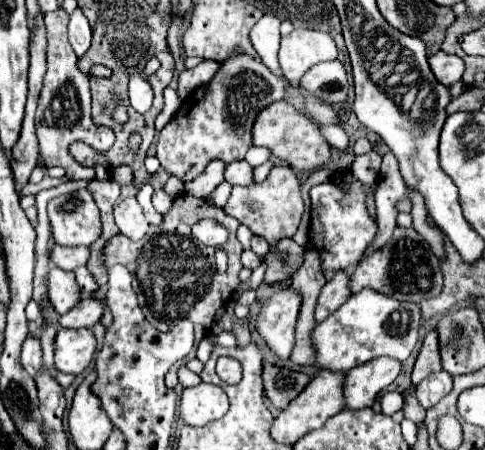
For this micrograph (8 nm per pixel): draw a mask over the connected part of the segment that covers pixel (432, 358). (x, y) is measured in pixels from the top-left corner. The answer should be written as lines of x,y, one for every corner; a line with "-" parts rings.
430,330
422,342
420,354
416,358
414,364
414,372
412,372
412,384
420,384
430,372
440,372
440,352
438,352
438,334
434,334
434,330

